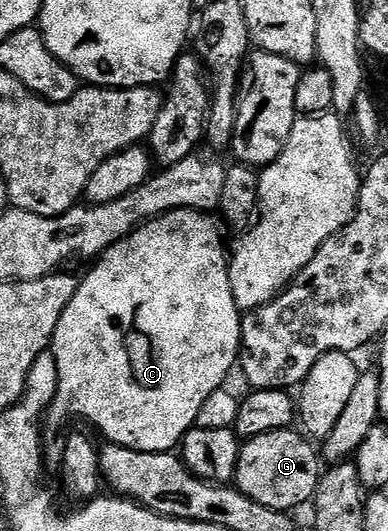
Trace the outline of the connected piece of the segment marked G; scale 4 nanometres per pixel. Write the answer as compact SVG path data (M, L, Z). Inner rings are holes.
M294 428L269 431L265 435L244 440L239 447L234 488L253 499L253 503L261 503L261 507L269 507L279 513L292 511L306 501L308 504L317 491L321 457L316 446L314 449L311 446L314 444L302 432L295 432Z

